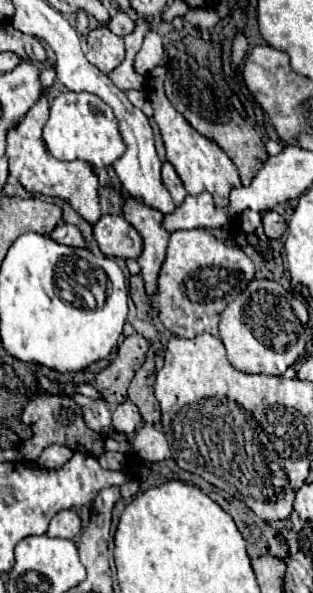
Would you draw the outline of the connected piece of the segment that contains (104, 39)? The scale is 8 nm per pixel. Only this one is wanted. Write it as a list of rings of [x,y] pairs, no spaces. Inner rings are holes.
[[[103,26],[91,30],[83,38],[83,52],[85,52],[85,58],[105,74],[117,68],[125,58],[123,38],[115,36],[111,30]]]

